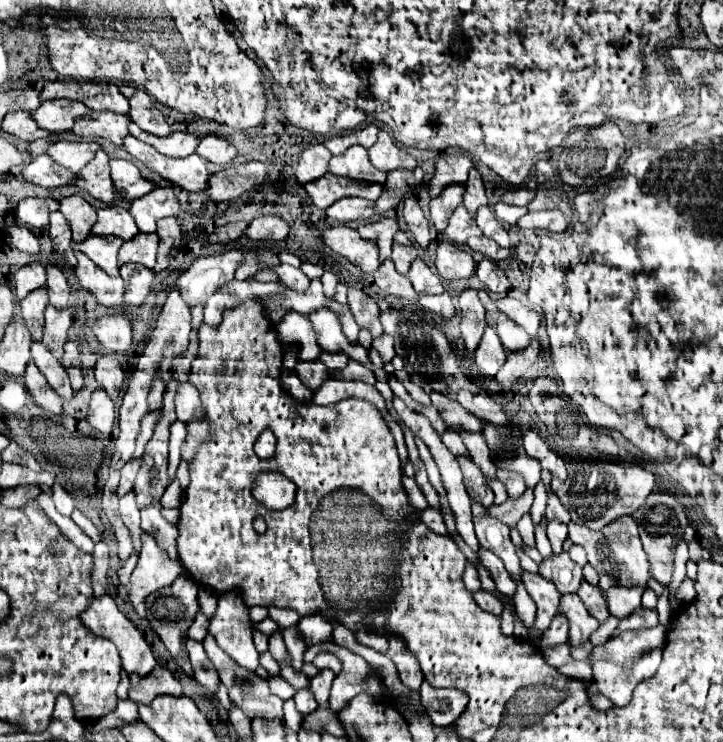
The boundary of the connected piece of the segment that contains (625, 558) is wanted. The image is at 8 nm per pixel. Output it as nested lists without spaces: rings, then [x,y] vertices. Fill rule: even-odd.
[[[623,516],[599,532],[593,532],[581,524],[571,522],[569,524],[569,538],[573,544],[579,544],[585,548],[589,564],[599,572],[599,586],[603,590],[609,590],[613,586],[647,588],[647,582],[651,580],[651,572],[649,572],[651,564],[649,564],[649,558],[641,546],[639,526],[631,516]]]

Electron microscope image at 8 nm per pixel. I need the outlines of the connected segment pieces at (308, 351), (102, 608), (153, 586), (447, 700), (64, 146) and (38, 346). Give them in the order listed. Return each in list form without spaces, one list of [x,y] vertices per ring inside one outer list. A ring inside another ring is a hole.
[[[289,312],[279,324],[277,324],[279,340],[283,348],[283,354],[289,344],[297,346],[297,355],[301,361],[309,361],[319,358],[322,352],[321,346],[317,344],[317,334],[313,330],[313,324],[307,316],[299,312]]]
[[[105,594],[105,596],[101,596],[101,598],[93,598],[91,608],[87,608],[85,612],[81,612],[81,622],[83,622],[93,634],[111,640],[111,642],[117,646],[117,650],[119,650],[119,654],[121,654],[121,660],[123,660],[123,668],[125,668],[129,674],[145,676],[145,674],[149,674],[149,672],[157,666],[157,658],[153,656],[151,646],[147,644],[147,640],[143,638],[141,631],[137,630],[137,628],[133,626],[133,622],[119,610],[117,602],[115,602],[109,594]]]
[[[149,532],[143,534],[143,548],[139,552],[139,562],[131,574],[129,600],[133,606],[141,604],[151,592],[171,586],[183,568],[179,560],[173,560],[167,550],[163,550],[157,538]]]
[[[423,680],[419,694],[421,694],[421,704],[425,712],[429,714],[435,726],[451,726],[457,714],[461,714],[467,704],[467,696],[463,692],[449,690],[449,688],[445,690],[433,688],[429,686],[427,680]]]
[[[55,142],[49,146],[47,154],[71,172],[81,172],[95,156],[101,146],[97,142]]]
[[[31,342],[31,358],[37,364],[37,368],[45,374],[47,382],[57,390],[57,394],[65,400],[73,398],[75,390],[69,384],[69,376],[61,364],[41,342]]]

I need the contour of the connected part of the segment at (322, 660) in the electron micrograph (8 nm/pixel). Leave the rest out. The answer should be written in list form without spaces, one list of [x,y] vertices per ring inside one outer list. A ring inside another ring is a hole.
[[[321,652],[321,654],[313,660],[313,664],[315,664],[317,668],[331,668],[335,674],[341,670],[341,662],[339,662],[333,654],[327,654],[327,652]]]

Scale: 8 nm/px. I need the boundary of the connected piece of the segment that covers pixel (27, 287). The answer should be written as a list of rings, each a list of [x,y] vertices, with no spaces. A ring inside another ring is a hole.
[[[33,262],[33,264],[27,264],[27,266],[19,268],[17,274],[15,274],[15,294],[17,294],[17,300],[25,298],[31,290],[41,288],[45,284],[47,284],[45,264]]]

